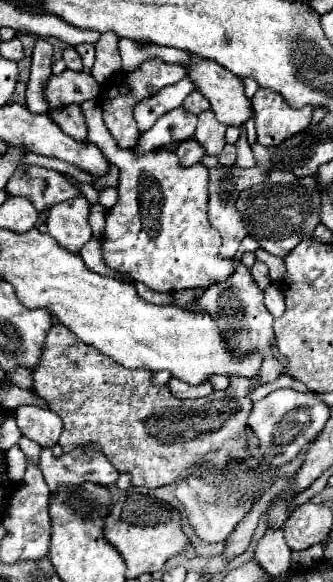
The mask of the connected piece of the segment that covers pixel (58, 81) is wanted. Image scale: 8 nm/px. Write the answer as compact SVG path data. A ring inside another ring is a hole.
M66 69L60 75L50 75L44 87L44 97L48 101L48 113L72 103L84 103L96 99L100 93L100 83L88 73L74 73Z

